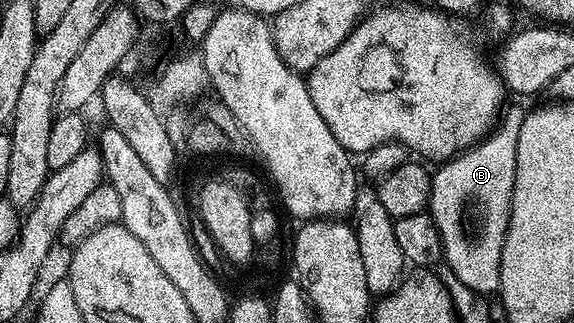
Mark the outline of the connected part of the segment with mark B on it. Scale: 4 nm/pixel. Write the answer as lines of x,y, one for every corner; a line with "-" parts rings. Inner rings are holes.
508,108
501,113
496,127
489,135
479,140
473,148
459,152
453,160
445,161
439,167
442,169
438,173
435,171
430,178
428,211
436,224
440,224
440,226
436,226
436,230
444,232
444,234
440,234
440,238
442,239
445,267
450,267
449,271
457,277
465,277
470,279
472,283
482,283
483,293
486,294
490,294
490,286
498,286
500,282
500,258
504,250
504,238
510,221
510,203
516,178
516,146
520,138
520,126
524,115
523,109
-
470,198
472,198
472,236
462,236
460,226
456,226
456,224
460,220
462,204
468,202

